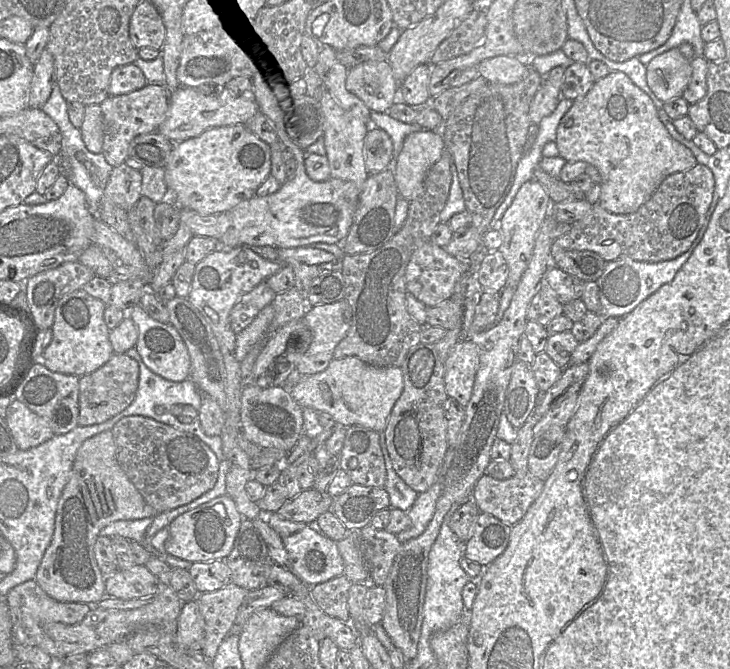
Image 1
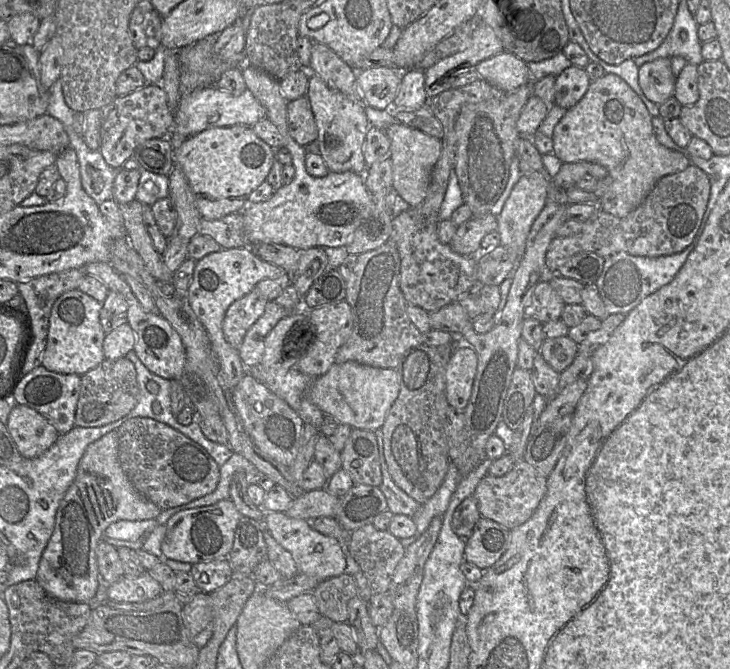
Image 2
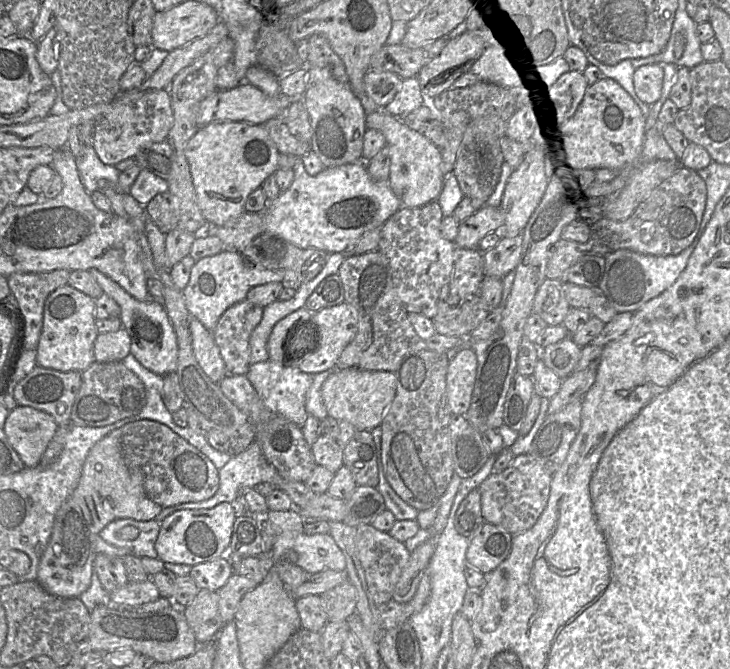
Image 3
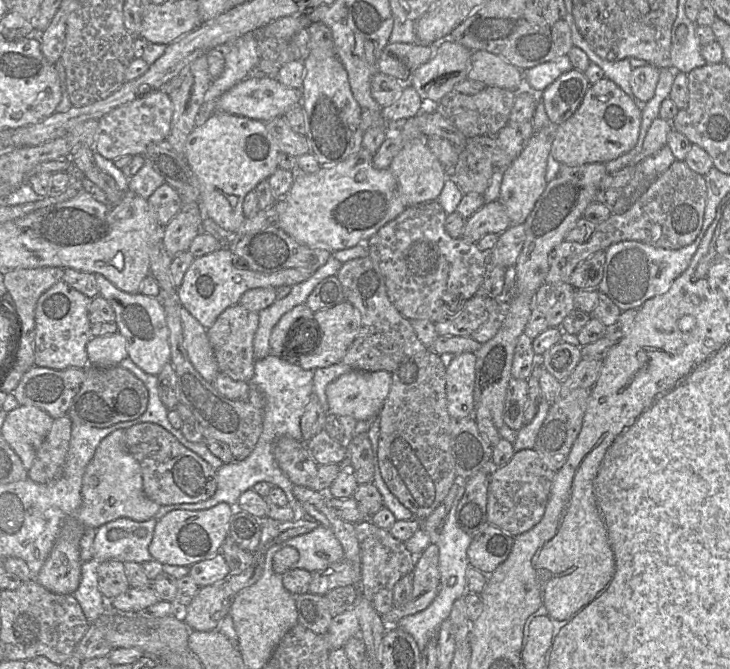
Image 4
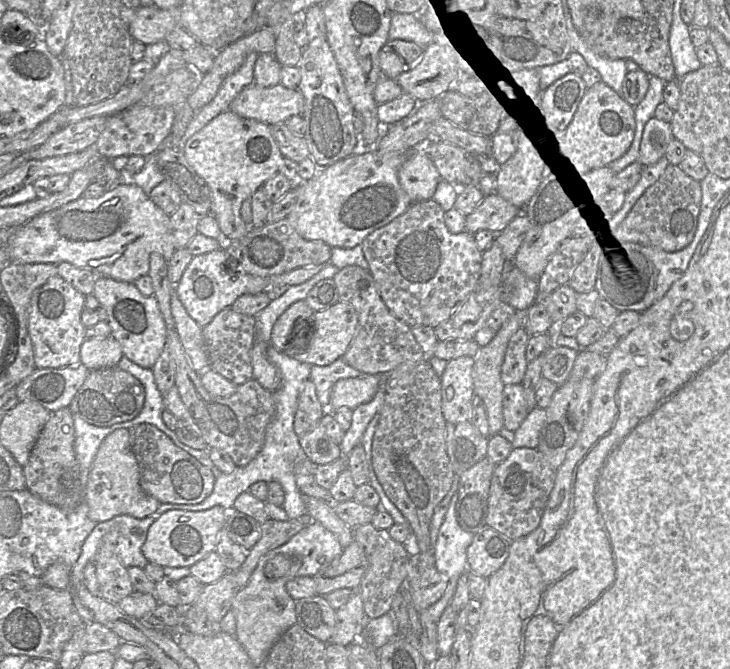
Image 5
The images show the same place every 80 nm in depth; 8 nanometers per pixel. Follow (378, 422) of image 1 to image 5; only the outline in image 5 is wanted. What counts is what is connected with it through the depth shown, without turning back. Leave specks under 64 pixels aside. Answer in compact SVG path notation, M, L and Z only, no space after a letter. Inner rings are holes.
M371 374L338 380L332 387L328 410L333 412L340 407L354 410L371 401L379 389L380 381L380 375Z

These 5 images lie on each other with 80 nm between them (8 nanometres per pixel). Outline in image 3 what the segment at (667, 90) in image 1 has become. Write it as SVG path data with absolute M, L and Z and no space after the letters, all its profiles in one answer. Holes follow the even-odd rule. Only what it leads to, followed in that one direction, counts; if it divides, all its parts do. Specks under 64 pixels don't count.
M648 64L636 68L633 83L637 96L651 106L661 96L663 77L664 68L661 64Z

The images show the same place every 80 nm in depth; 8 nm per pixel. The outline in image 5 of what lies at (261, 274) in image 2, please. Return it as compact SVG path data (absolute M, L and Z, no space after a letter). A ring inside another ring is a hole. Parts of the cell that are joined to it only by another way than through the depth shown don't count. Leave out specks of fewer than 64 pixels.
M223 248L199 256L193 256L181 280L175 286L176 295L187 313L202 328L207 326L219 312L230 308L242 295L255 295L267 292L270 288L279 285L300 285L326 266L326 264L305 266L280 275L258 277L229 270L226 267L227 259L228 253Z

